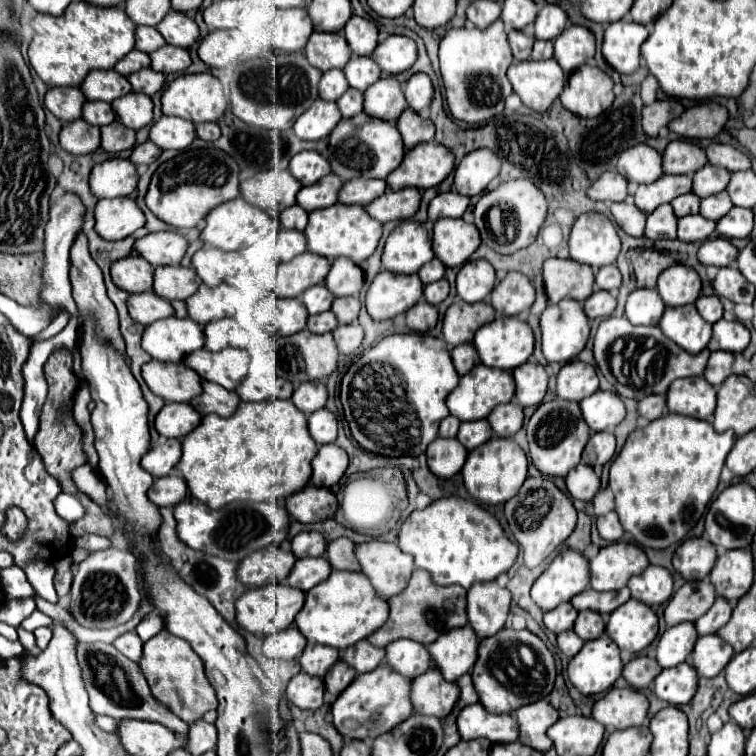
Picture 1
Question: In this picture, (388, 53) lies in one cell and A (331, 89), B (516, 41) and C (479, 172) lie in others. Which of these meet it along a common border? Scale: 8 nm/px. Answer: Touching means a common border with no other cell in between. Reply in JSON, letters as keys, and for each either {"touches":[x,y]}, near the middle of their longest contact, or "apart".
{"A":"apart","B":"apart","C":"apart"}

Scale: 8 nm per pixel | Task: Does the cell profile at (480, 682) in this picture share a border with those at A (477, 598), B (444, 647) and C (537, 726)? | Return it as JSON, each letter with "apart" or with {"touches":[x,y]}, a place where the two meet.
{"A":{"touches":[493,634]},"B":{"touches":[476,655]},"C":{"touches":[529,703]}}

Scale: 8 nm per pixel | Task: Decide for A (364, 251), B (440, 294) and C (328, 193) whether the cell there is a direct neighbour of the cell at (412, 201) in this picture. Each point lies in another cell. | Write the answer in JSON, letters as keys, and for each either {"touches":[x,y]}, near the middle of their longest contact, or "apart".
{"A":{"touches":[372,216]},"B":"apart","C":"apart"}

